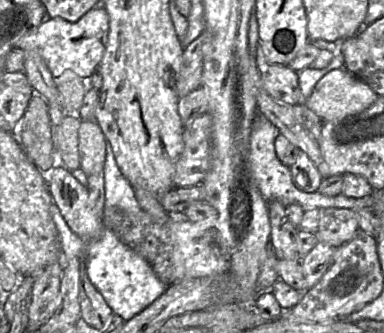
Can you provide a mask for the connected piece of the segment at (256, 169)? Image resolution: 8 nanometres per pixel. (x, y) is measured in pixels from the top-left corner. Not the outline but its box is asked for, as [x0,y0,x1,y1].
[247,114,359,210]

